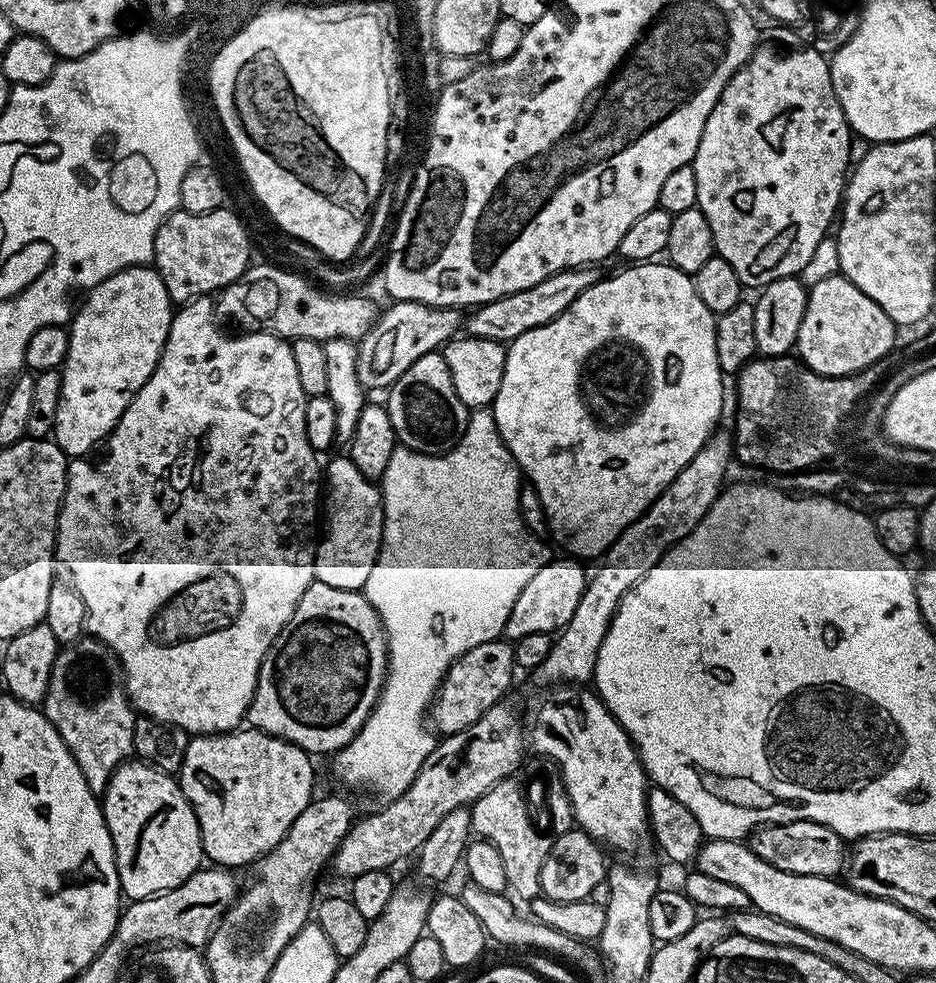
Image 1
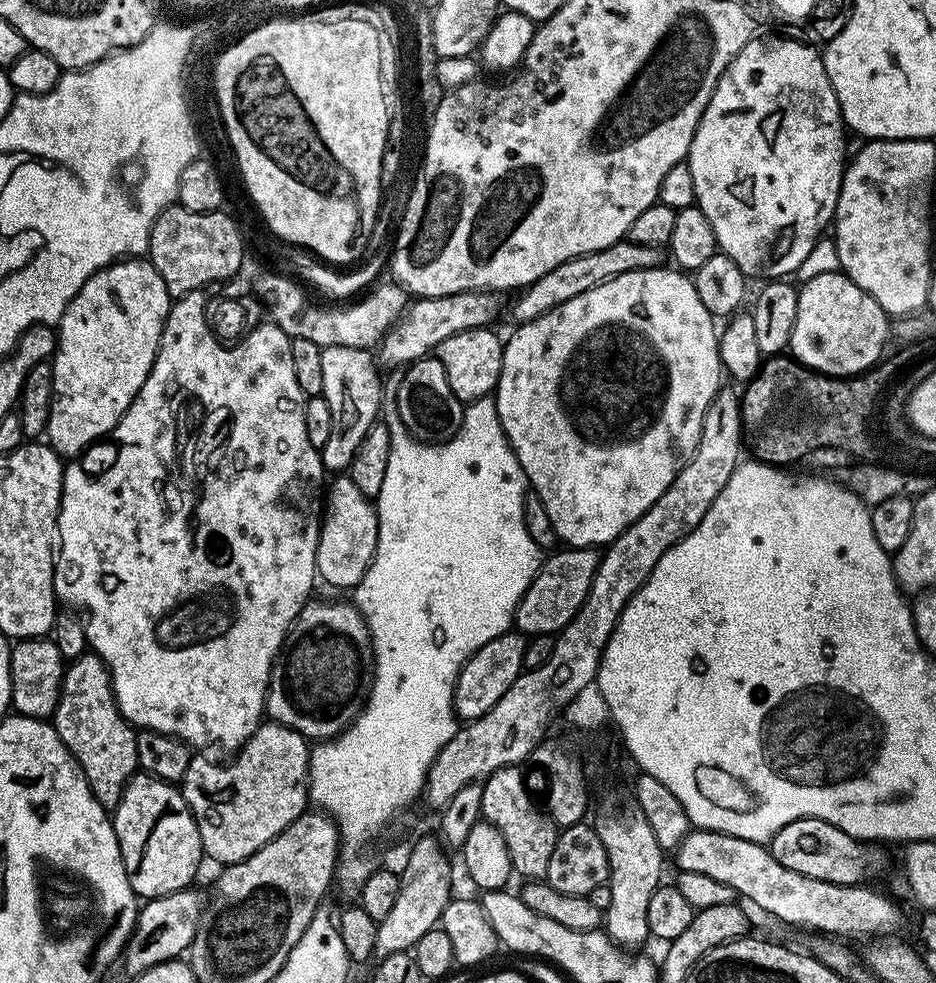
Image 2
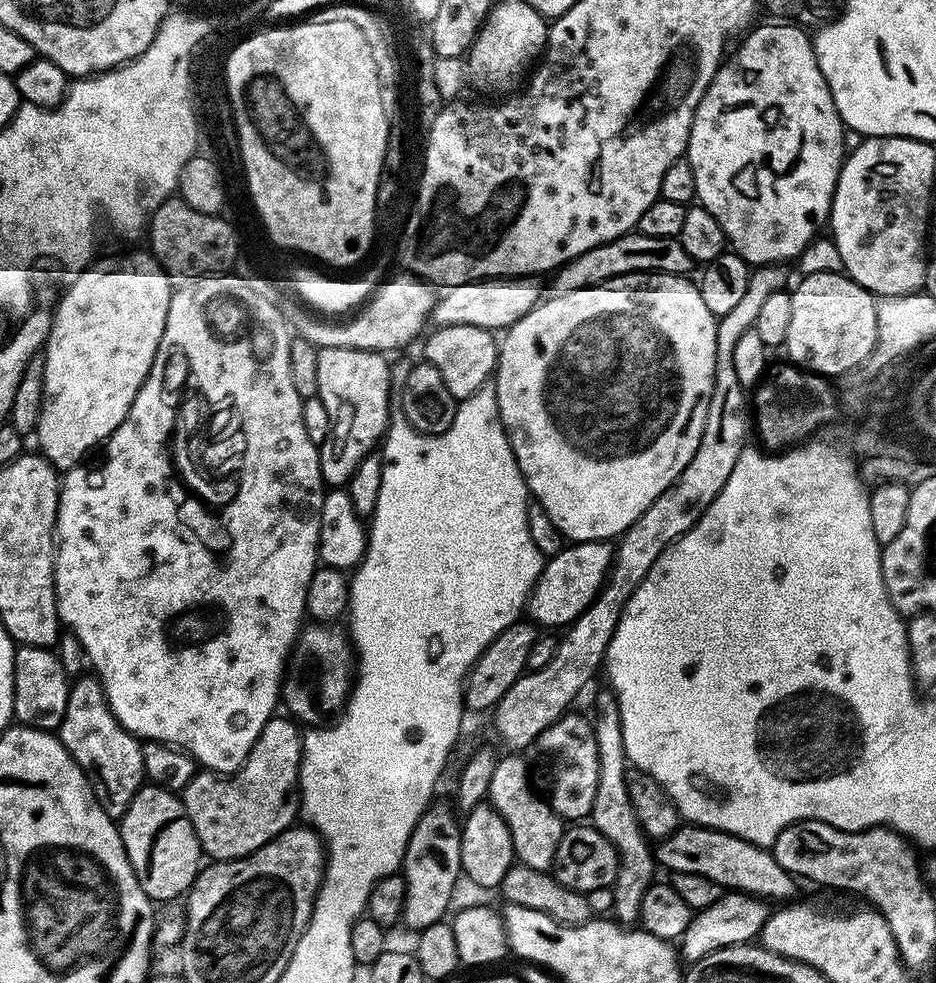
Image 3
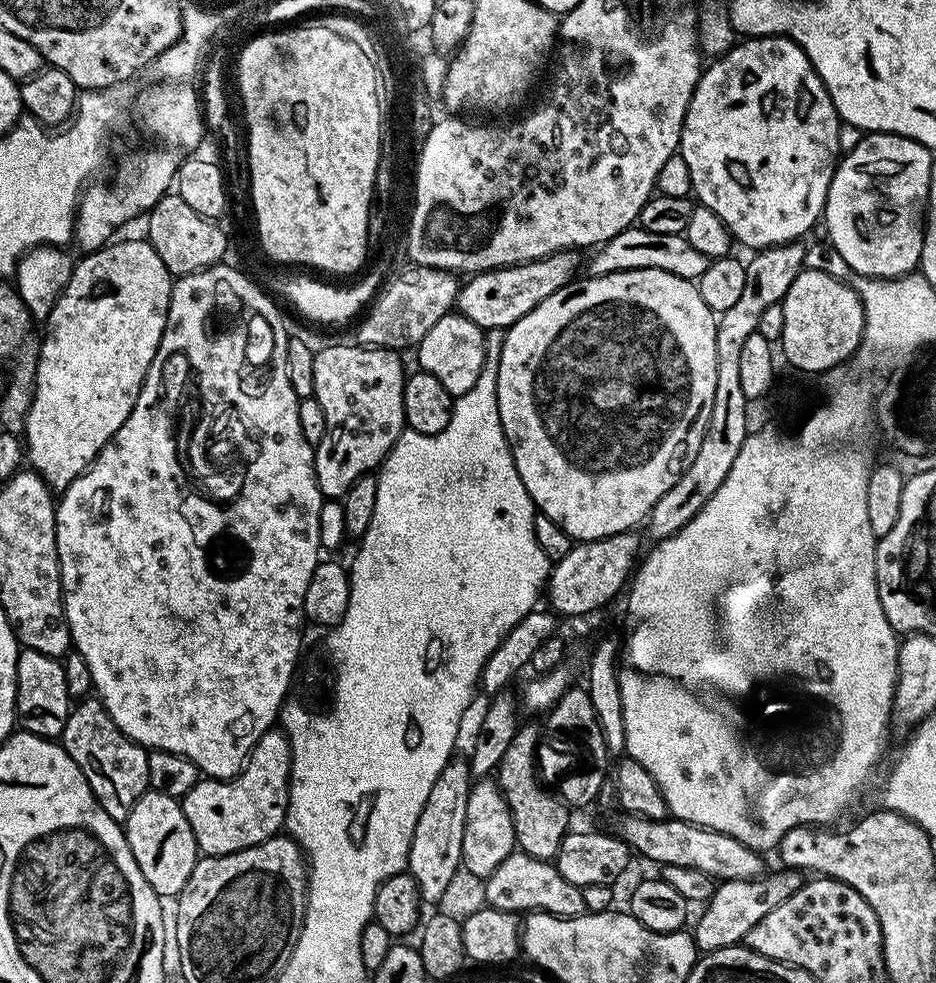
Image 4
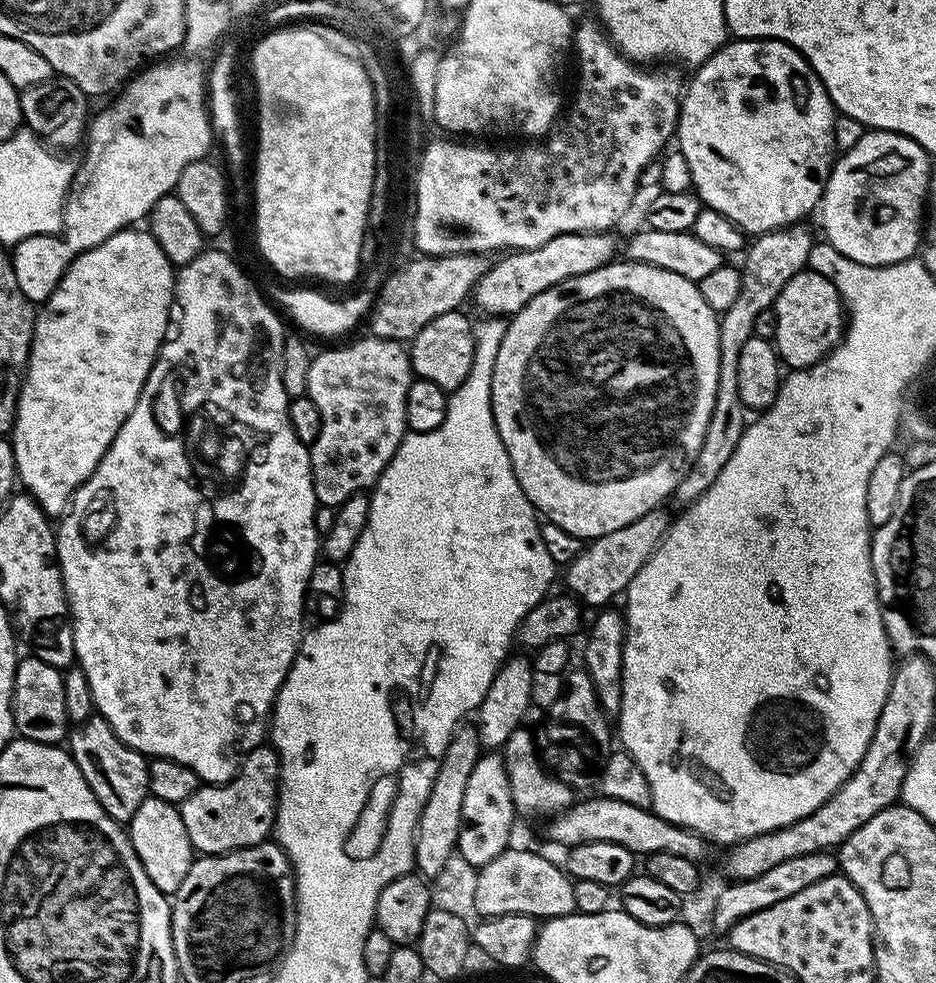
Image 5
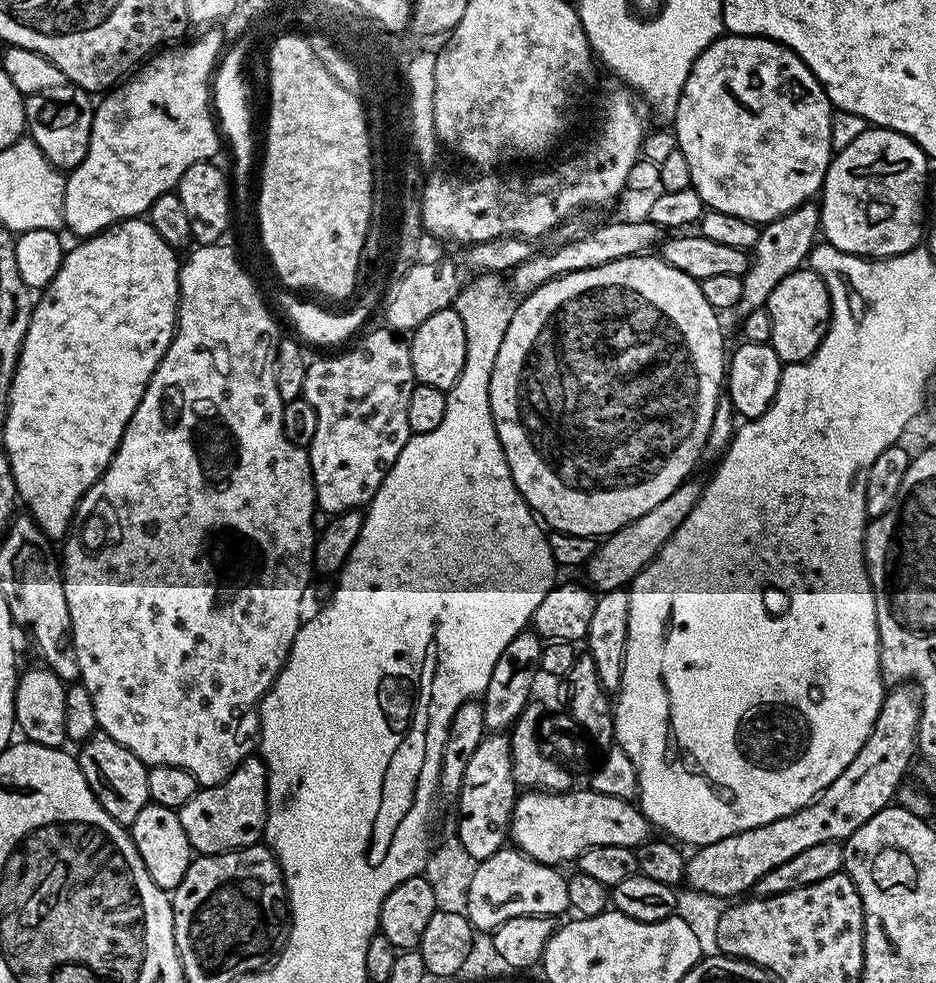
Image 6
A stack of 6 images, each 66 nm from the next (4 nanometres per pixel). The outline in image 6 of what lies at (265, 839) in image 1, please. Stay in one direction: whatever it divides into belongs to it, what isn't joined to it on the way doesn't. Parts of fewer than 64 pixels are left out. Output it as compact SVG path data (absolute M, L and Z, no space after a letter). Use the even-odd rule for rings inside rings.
M248 754L220 784L201 787L178 809L182 830L199 855L213 856L261 843L268 813L268 772L259 755Z

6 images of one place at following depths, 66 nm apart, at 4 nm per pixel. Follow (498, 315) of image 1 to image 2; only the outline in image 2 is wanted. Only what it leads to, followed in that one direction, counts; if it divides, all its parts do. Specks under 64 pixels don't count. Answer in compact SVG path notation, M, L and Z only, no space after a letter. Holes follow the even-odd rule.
M625 238L614 246L606 246L606 250L587 252L578 258L570 258L562 262L562 266L554 266L542 278L519 293L520 296L512 304L512 316L517 325L529 324L534 318L562 306L562 302L570 302L570 298L578 298L578 294L586 294L586 290L594 290L602 282L618 278L618 274L626 274L639 268L655 268L661 263L661 249L654 246L638 246Z

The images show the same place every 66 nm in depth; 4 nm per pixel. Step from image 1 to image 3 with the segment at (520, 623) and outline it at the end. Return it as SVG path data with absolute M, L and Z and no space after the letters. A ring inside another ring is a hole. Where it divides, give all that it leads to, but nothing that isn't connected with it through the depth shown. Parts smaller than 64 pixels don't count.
M582 540L569 543L558 554L547 557L536 585L528 594L526 612L531 623L544 630L563 629L573 624L592 605L608 579L614 548L606 540Z

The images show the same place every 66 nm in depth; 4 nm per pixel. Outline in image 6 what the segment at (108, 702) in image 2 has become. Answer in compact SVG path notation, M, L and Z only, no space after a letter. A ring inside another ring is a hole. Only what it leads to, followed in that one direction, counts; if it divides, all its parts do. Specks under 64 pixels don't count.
M97 730L89 740L79 745L78 759L80 769L94 794L94 798L114 818L114 822L130 826L134 818L150 802L146 790L146 774L149 765L142 763L131 749L122 746L122 742L114 742L110 734Z

